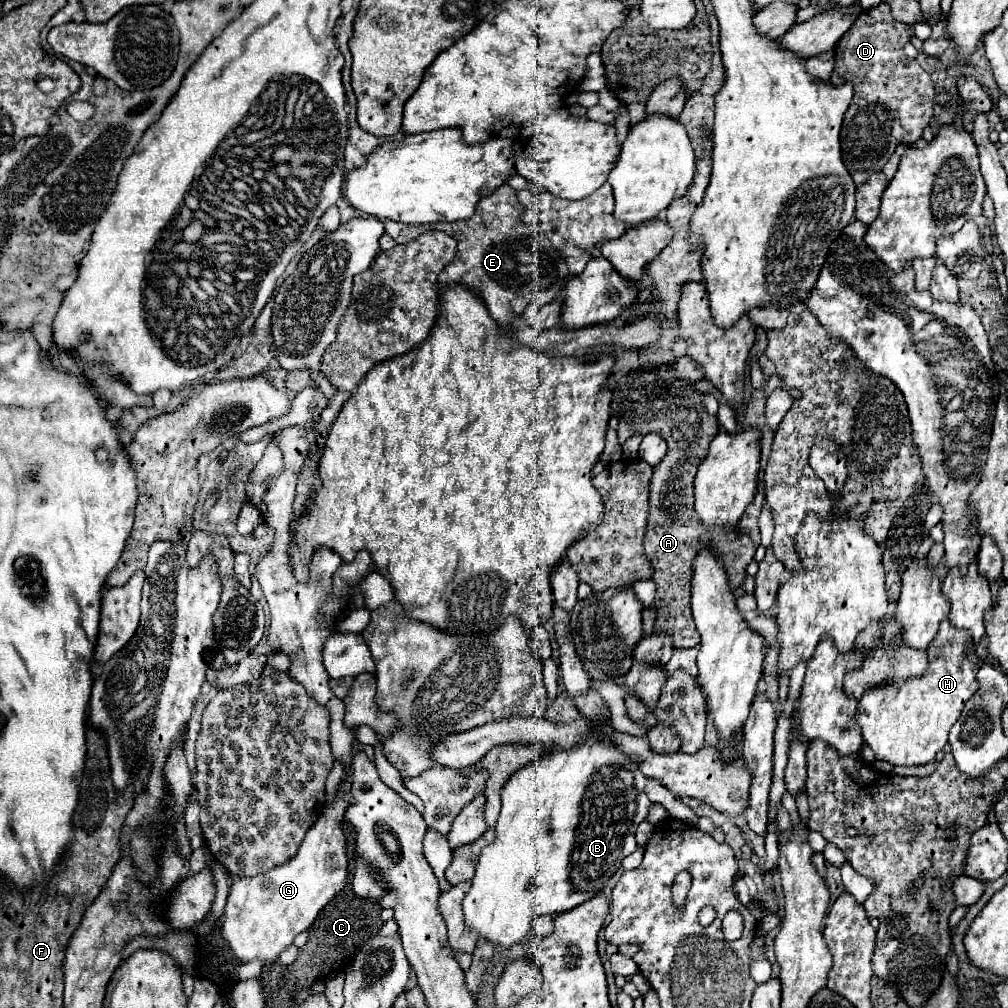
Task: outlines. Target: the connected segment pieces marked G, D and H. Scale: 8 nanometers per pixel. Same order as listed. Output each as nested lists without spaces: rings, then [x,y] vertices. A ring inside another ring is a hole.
[[[343,778],[333,806],[329,806],[315,826],[311,826],[299,852],[287,864],[253,878],[237,878],[233,882],[221,922],[221,936],[227,940],[239,962],[251,962],[255,958],[263,964],[275,962],[299,932],[311,928],[319,910],[345,886],[347,850],[341,820],[347,804],[353,802],[349,782],[351,780]]]
[[[881,2],[877,8],[861,12],[835,46],[835,70],[829,82],[835,86],[851,82],[855,90],[841,130],[843,164],[851,172],[855,186],[865,184],[873,172],[883,170],[897,144],[905,140],[915,144],[933,116],[933,80],[915,60],[901,52],[909,38],[909,26],[897,22],[887,2]]]
[[[949,620],[941,622],[939,634],[935,636],[935,640],[929,644],[927,648],[929,652],[929,668],[921,678],[909,678],[905,684],[897,686],[897,688],[873,688],[867,690],[863,694],[863,698],[859,700],[857,706],[857,722],[861,726],[863,732],[863,740],[865,744],[871,746],[871,750],[875,752],[875,760],[883,760],[889,762],[893,766],[919,766],[919,764],[927,764],[935,760],[935,754],[943,750],[943,746],[947,744],[947,734],[951,730],[951,724],[955,724],[955,720],[959,718],[959,712],[963,710],[963,704],[975,694],[977,690],[977,678],[975,678],[975,662],[977,654],[975,648],[971,646],[971,640],[967,636],[967,632],[957,630],[949,624]],[[963,650],[971,650],[969,656],[963,656]]]

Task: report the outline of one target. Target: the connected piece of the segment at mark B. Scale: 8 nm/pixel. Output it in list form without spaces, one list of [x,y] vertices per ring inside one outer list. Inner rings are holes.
[[[589,738],[589,740],[577,744],[575,748],[569,748],[569,750],[555,748],[555,752],[543,754],[533,764],[527,764],[527,768],[521,768],[519,772],[515,772],[515,776],[511,776],[511,780],[507,780],[507,786],[503,786],[501,790],[502,807],[497,826],[495,826],[495,839],[481,850],[470,890],[463,900],[465,926],[469,930],[477,932],[479,940],[487,940],[491,944],[511,948],[513,944],[517,944],[517,942],[521,942],[523,938],[529,936],[531,922],[533,922],[535,916],[539,916],[539,914],[555,916],[555,914],[561,914],[561,912],[569,912],[575,906],[591,900],[593,896],[597,896],[605,888],[609,878],[621,868],[621,860],[637,848],[635,830],[637,830],[639,822],[643,822],[647,818],[647,812],[651,808],[651,800],[647,798],[647,794],[643,790],[645,780],[647,778],[641,774],[639,766],[633,760],[627,760],[627,756],[619,748],[611,746],[611,742],[607,742],[607,740],[593,740],[593,738]]]

